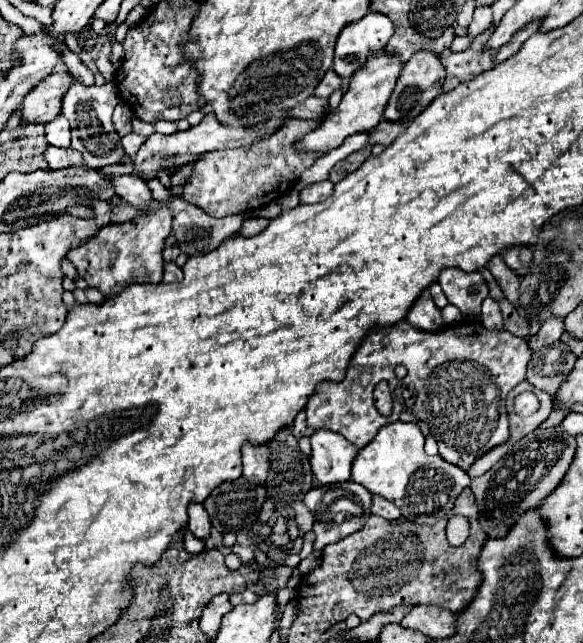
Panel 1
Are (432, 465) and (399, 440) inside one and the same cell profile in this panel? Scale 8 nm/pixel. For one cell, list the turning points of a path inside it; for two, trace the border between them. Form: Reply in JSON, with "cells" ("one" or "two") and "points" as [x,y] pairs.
{"cells":"one","points":[[410,454]]}

